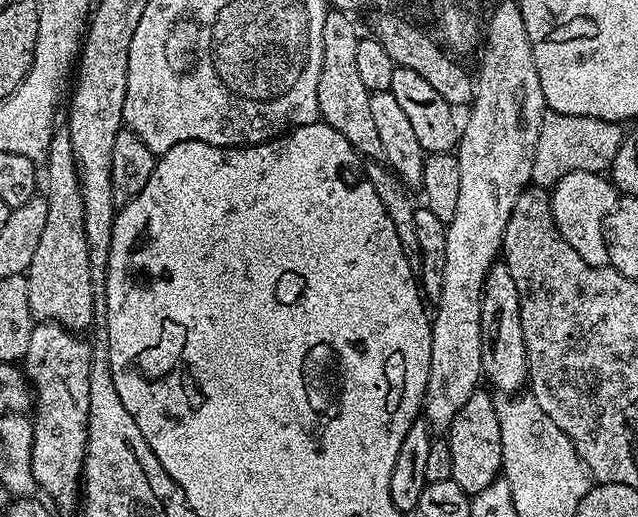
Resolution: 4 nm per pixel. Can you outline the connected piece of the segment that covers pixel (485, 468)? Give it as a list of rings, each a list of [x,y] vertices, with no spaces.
[[[478,389],[458,409],[458,417],[449,425],[446,438],[450,445],[450,461],[452,465],[452,480],[470,497],[482,493],[486,485],[501,478],[504,462],[502,461],[502,433],[498,425],[498,413],[494,409],[491,390]]]

